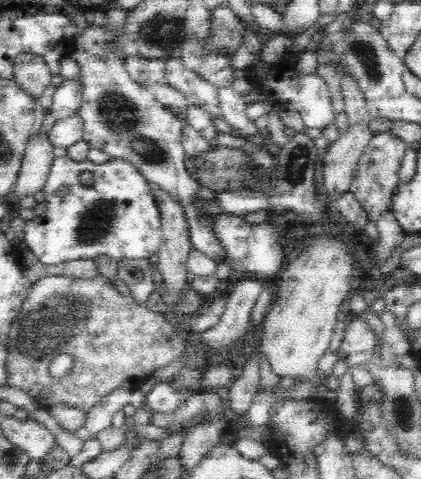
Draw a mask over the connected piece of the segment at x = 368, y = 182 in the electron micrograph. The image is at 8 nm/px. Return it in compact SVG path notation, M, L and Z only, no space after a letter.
M388 132L375 134L362 153L356 168L358 173L354 174L349 192L352 192L354 198L362 205L369 221L376 223L380 216L390 212L392 196L399 184L399 172L404 155L405 142Z

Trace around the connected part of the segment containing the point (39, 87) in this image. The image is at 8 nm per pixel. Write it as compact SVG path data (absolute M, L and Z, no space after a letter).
M24 52L13 60L13 79L33 99L39 98L51 84L53 74L42 56Z

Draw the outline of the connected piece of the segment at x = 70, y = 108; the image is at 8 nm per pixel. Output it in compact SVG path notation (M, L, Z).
M78 78L64 79L53 92L50 108L45 108L46 116L54 116L56 120L68 118L75 114L82 102L82 89Z

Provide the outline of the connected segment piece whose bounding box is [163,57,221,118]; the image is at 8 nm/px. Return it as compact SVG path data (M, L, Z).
M166 57L166 84L178 89L186 100L204 109L212 118L221 118L217 88L193 70L184 68L180 57Z

